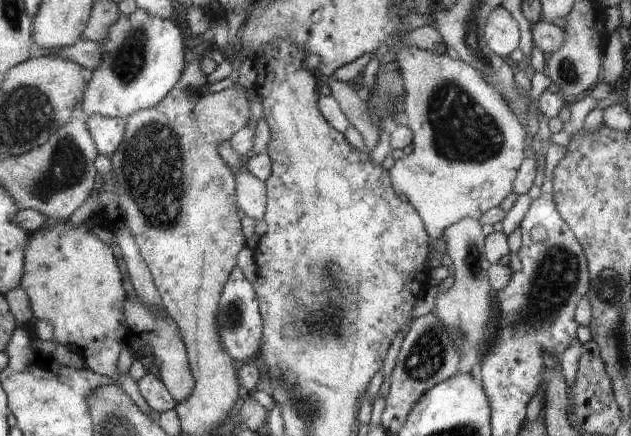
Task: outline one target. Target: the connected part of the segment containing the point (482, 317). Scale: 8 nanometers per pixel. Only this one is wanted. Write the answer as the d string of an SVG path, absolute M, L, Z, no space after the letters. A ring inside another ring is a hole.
M464 217L443 230L445 253L450 256L454 264L454 285L438 295L432 311L447 328L461 361L457 373L470 373L472 366L478 366L490 346L490 339L494 332L488 330L494 306L492 295L494 290L490 286L490 263L485 255L485 234L481 224L476 219Z

